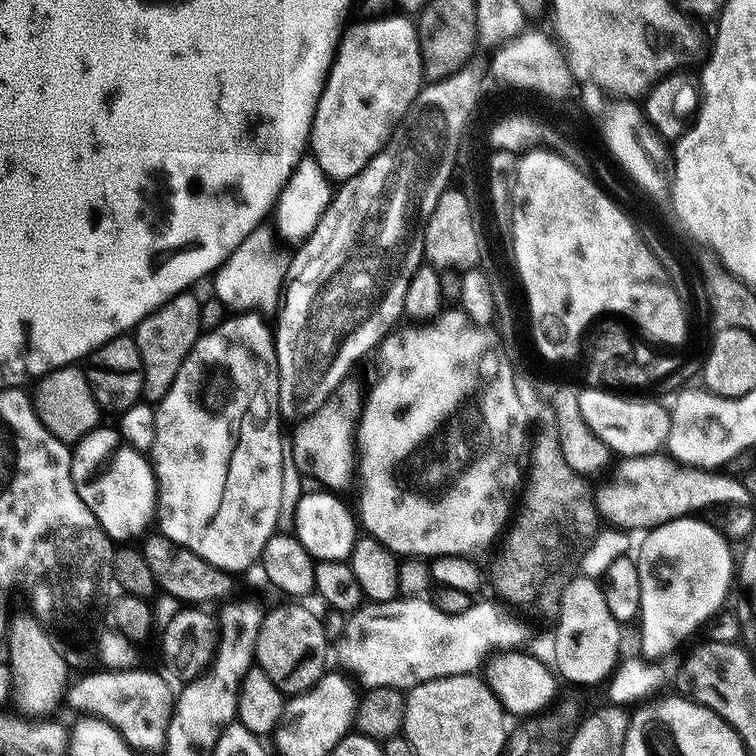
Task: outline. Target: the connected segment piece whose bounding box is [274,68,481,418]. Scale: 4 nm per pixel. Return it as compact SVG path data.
M457 70L460 76L454 73L455 80L449 76L444 80L425 83L416 95L416 101L409 108L399 128L392 133L388 143L374 159L369 162L358 174L354 174L349 180L343 181L335 189L332 201L328 209L322 214L322 218L316 223L316 228L308 236L308 239L299 245L300 256L308 260L300 269L295 269L294 275L287 281L282 293L282 303L278 309L278 315L274 323L274 339L276 341L276 371L280 373L280 415L281 417L299 417L301 414L312 412L322 401L336 389L349 375L348 366L366 355L368 351L375 349L397 327L396 319L404 316L404 303L406 302L406 290L410 286L410 278L421 268L424 260L424 227L428 225L429 218L434 214L434 206L438 206L438 198L448 191L452 180L452 168L457 163L452 156L442 154L441 141L446 137L459 137L464 129L464 119L468 116L469 108L476 103L477 93L480 92L480 79L477 70L464 72Z

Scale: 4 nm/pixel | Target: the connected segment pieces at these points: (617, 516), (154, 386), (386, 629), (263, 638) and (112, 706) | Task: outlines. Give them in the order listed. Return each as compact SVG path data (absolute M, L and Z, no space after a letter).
M653 454L651 456L630 456L619 461L620 465L612 472L612 477L594 492L596 511L601 517L609 520L609 525L617 529L647 530L665 524L668 520L676 520L679 516L700 514L703 508L711 504L723 506L744 506L749 503L750 497L743 479L732 476L723 476L720 470L705 470L704 468L689 468L687 464L680 464L667 454Z
M191 291L180 292L170 302L154 310L141 324L134 329L134 339L138 346L138 354L142 358L142 374L144 375L143 399L148 402L159 402L166 398L170 386L174 386L174 378L178 378L178 370L182 370L182 362L186 362L186 354L194 346L194 342L202 334L200 326L201 301L192 297Z
M397 598L365 603L345 619L347 622L338 640L340 646L338 662L343 667L340 668L347 675L354 674L365 689L407 690L422 682L430 682L434 678L467 676L475 673L489 654L497 650L519 649L523 645L520 643L528 636L527 630L512 617L515 615L505 610L499 603L496 604L491 604L488 600L482 601L481 604L472 602L466 611L450 614L436 608L428 598Z
M284 602L277 608L268 608L264 613L258 638L256 639L256 658L255 663L278 686L285 694L297 694L307 691L325 676L326 667L324 663L328 660L328 636L324 633L324 624L308 608L303 608L300 602Z
M138 669L99 670L88 674L69 685L66 702L78 712L97 715L112 724L134 750L144 750L150 745L163 749L167 743L169 718L175 708L176 692L164 677Z

